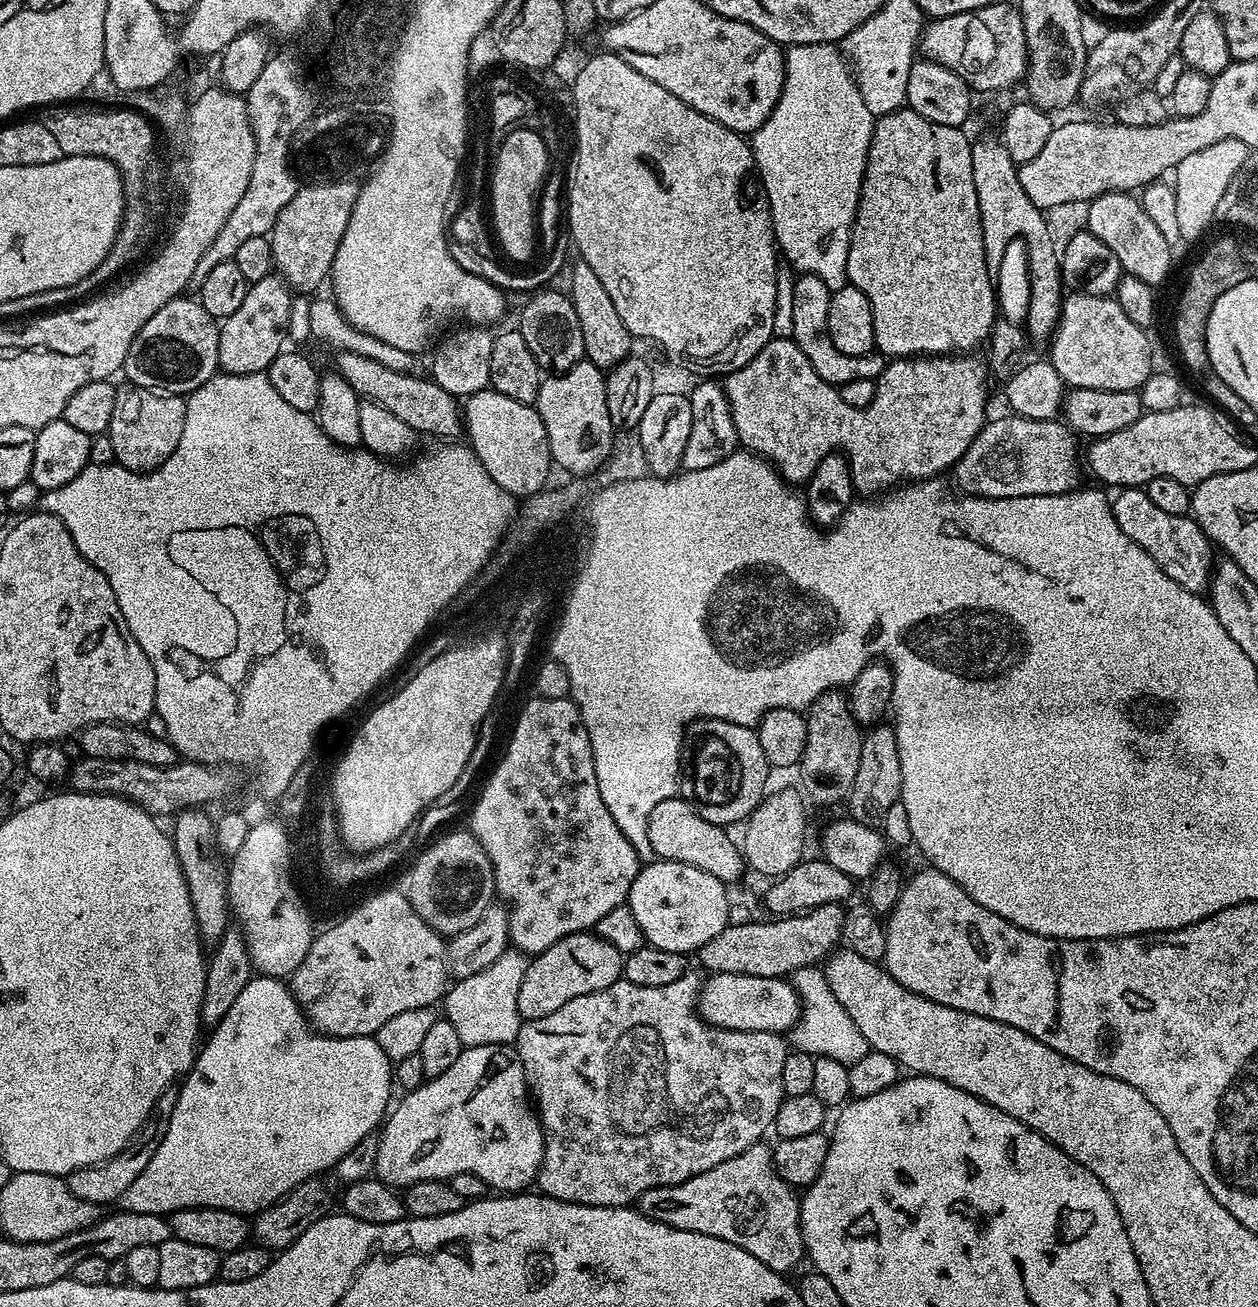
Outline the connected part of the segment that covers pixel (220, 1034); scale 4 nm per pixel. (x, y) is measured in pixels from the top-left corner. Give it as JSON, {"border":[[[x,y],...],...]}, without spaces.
{"border":[[[253,975],[248,985],[234,998],[234,1006],[226,1010],[226,1018],[222,1018],[216,1027],[207,1033],[208,1041],[203,1041],[197,1051],[191,1068],[188,1069],[176,1093],[176,1105],[170,1114],[170,1122],[164,1131],[158,1150],[154,1150],[154,1158],[146,1162],[146,1170],[126,1186],[126,1190],[118,1201],[119,1207],[134,1214],[158,1214],[167,1217],[169,1214],[183,1208],[221,1208],[241,1214],[255,1214],[264,1211],[276,1201],[287,1196],[299,1184],[319,1177],[320,1172],[335,1169],[336,1163],[343,1156],[350,1154],[362,1140],[371,1135],[382,1124],[382,1119],[389,1111],[388,1099],[394,1093],[394,1064],[382,1052],[375,1038],[370,1036],[338,1036],[330,1037],[323,1034],[313,1034],[302,1019],[301,1009],[292,997],[289,985],[283,979],[275,976]]]}

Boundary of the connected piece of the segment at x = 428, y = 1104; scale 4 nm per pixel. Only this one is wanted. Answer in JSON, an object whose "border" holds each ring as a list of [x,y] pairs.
{"border":[[[491,1044],[490,1046],[465,1047],[458,1054],[458,1062],[450,1066],[448,1070],[442,1070],[442,1074],[425,1079],[422,1086],[418,1086],[413,1092],[404,1092],[401,1095],[400,1105],[393,1107],[387,1113],[378,1135],[378,1156],[376,1158],[375,1175],[384,1184],[390,1184],[397,1190],[407,1189],[410,1184],[426,1182],[427,1180],[447,1180],[451,1181],[454,1174],[469,1172],[478,1174],[482,1182],[486,1182],[489,1189],[500,1194],[520,1194],[525,1191],[527,1184],[531,1185],[540,1173],[540,1163],[544,1157],[544,1127],[540,1124],[540,1118],[533,1101],[530,1099],[528,1083],[524,1077],[524,1067],[520,1064],[520,1059],[516,1057],[515,1051],[511,1047],[502,1044]]]}

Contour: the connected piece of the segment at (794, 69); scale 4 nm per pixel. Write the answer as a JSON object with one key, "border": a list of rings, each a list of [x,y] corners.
{"border":[[[835,43],[830,44],[794,44],[787,49],[784,58],[784,85],[782,94],[766,122],[751,133],[750,143],[752,145],[752,155],[756,157],[755,171],[758,173],[759,183],[762,191],[768,196],[768,205],[772,215],[772,229],[776,235],[776,243],[779,251],[793,264],[797,273],[806,276],[817,276],[826,282],[829,292],[842,290],[842,286],[848,283],[848,271],[846,270],[846,258],[850,250],[850,238],[852,237],[852,223],[856,217],[856,206],[860,201],[860,186],[864,181],[864,167],[868,161],[868,151],[872,141],[872,130],[874,127],[873,114],[866,108],[862,94],[853,79],[853,73],[846,65],[841,51]]]}

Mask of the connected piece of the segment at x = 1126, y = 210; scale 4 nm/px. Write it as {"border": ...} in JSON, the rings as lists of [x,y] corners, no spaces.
{"border":[[[1104,192],[1087,205],[1087,231],[1094,234],[1094,238],[1102,238],[1110,250],[1118,258],[1121,269],[1127,275],[1138,278],[1142,282],[1159,286],[1168,276],[1172,268],[1174,250],[1162,238],[1162,231],[1158,230],[1152,218],[1141,208],[1141,201],[1135,195],[1127,192]]]}

